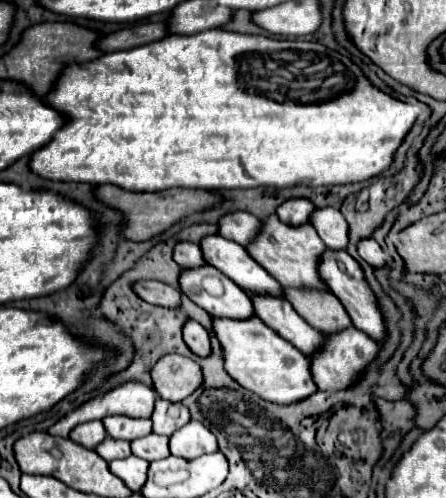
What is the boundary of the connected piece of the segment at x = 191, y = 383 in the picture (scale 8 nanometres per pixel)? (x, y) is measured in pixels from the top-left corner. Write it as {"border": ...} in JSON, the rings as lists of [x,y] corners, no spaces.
{"border":[[[168,354],[152,368],[154,388],[162,400],[182,402],[190,396],[190,392],[202,386],[202,368],[198,362],[186,356]]]}

